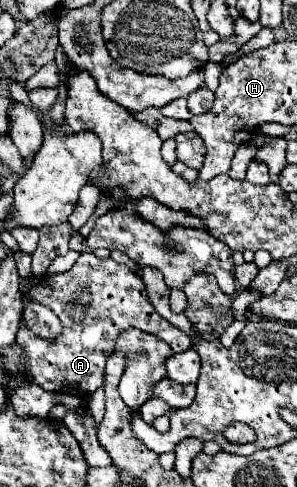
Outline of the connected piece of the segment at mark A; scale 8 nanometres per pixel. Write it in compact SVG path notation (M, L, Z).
M82 253L70 271L42 277L26 293L24 303L30 301L52 309L62 323L62 333L56 339L42 339L34 335L26 327L24 319L20 321L20 329L16 333L16 341L24 347L30 363L30 377L44 391L66 391L78 397L92 395L98 387L102 387L104 363L114 351L118 335L128 329L140 329L156 335L168 343L174 353L192 349L192 339L166 319L158 317L150 301L146 301L138 275L114 259L102 261L92 253Z

